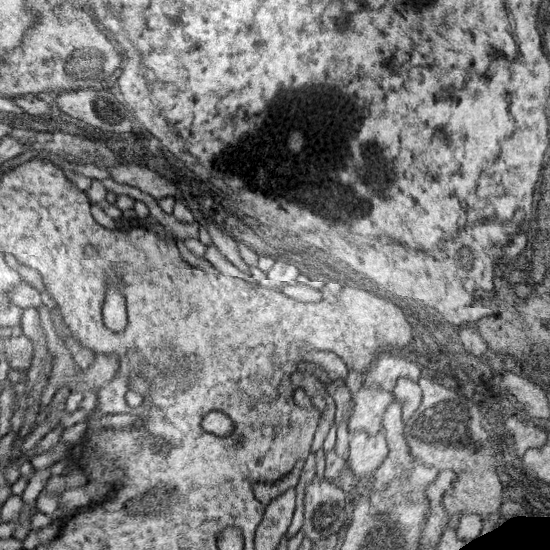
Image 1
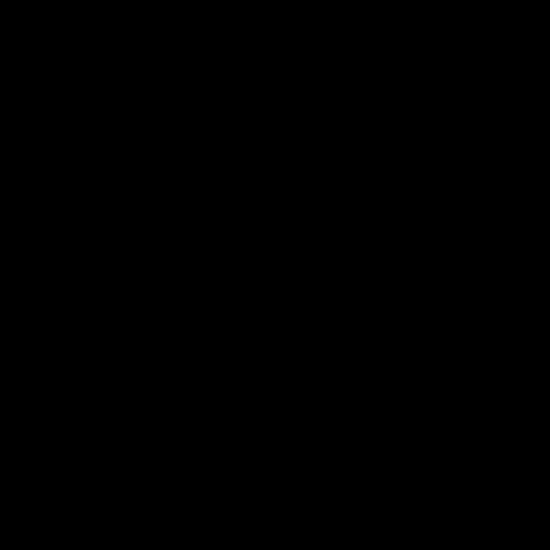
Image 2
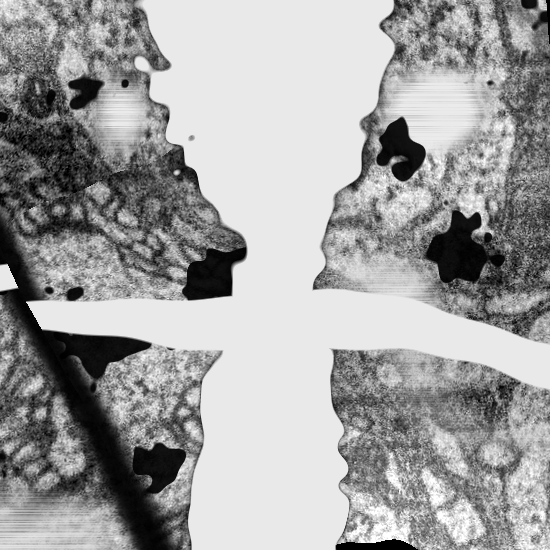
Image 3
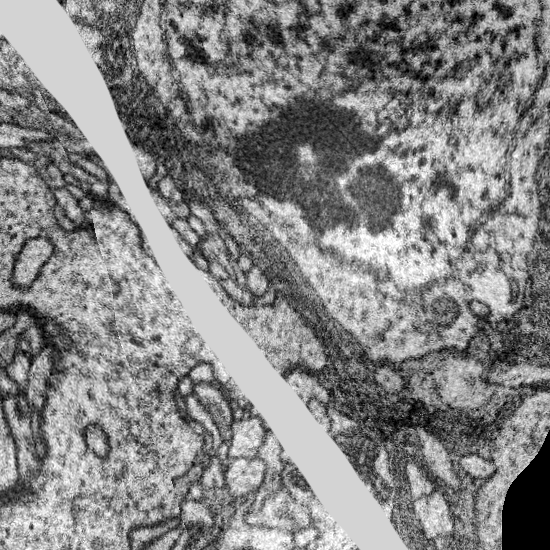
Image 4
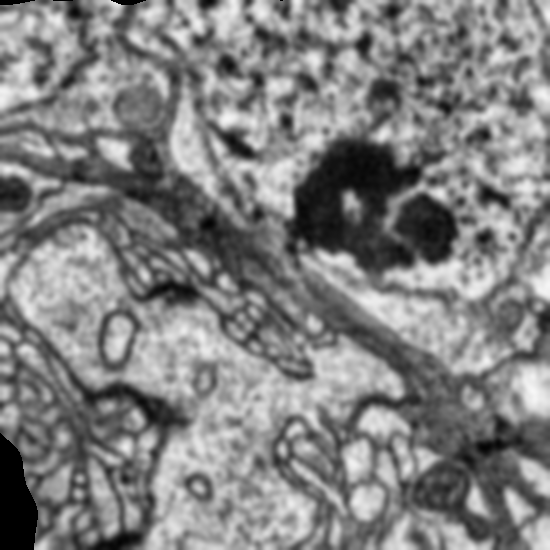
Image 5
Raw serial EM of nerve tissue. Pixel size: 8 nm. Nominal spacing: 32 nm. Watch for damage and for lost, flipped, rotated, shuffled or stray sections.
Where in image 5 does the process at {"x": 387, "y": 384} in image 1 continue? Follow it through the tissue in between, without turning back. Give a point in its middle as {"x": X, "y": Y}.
{"x": 380, "y": 420}

